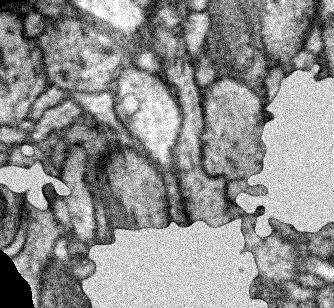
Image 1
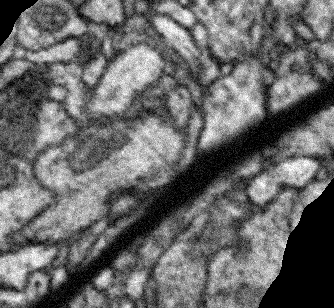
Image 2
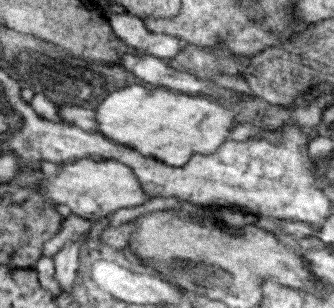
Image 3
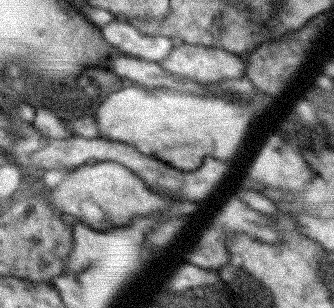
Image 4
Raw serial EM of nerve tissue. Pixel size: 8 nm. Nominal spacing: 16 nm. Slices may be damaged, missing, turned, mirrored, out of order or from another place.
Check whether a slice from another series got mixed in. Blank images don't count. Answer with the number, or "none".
none

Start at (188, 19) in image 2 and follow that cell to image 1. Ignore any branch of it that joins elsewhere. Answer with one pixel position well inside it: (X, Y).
(52, 97)

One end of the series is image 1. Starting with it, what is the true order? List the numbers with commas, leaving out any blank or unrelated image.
1, 4, 3, 2

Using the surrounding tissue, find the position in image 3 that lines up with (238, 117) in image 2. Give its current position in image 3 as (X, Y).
(95, 181)

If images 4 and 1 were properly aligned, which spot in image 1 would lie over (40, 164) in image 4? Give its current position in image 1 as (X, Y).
(154, 40)

